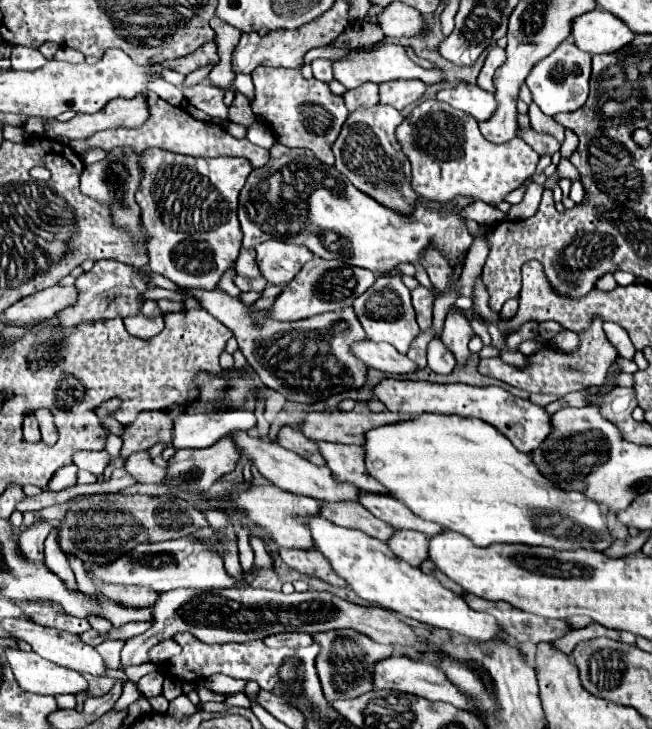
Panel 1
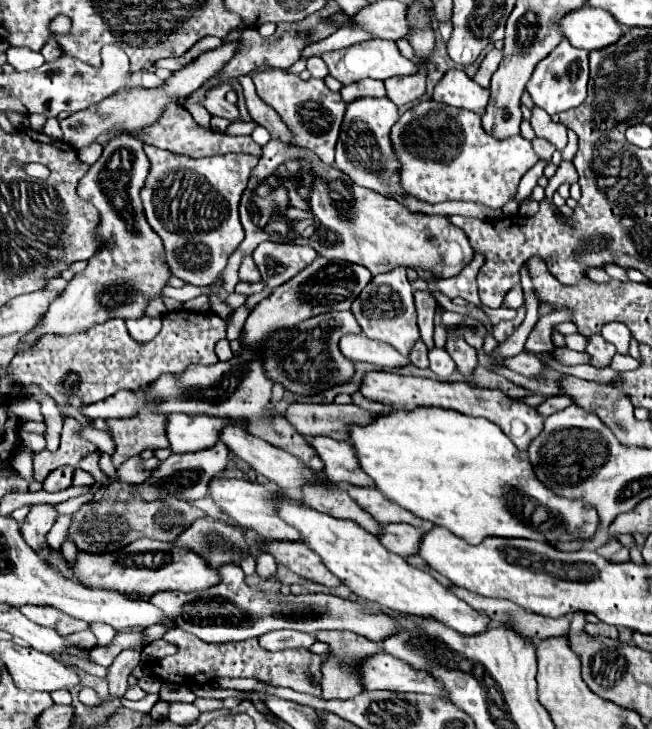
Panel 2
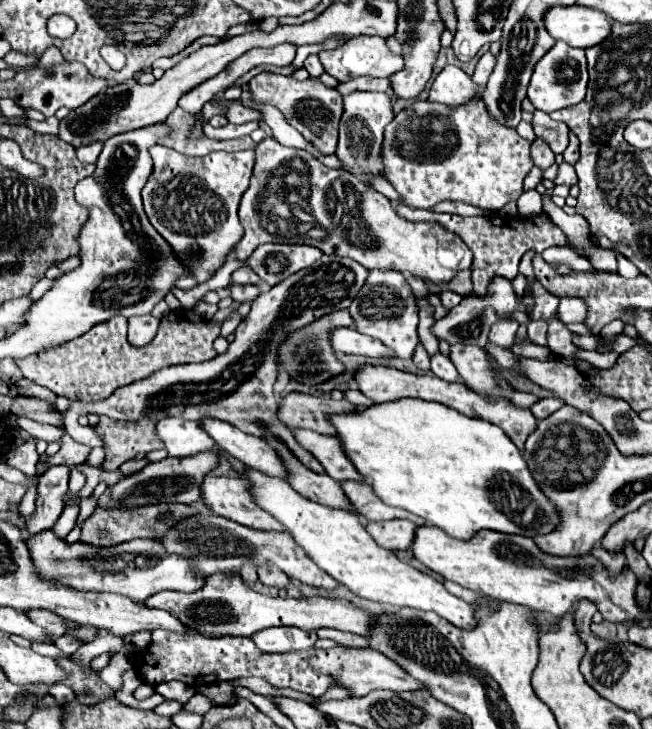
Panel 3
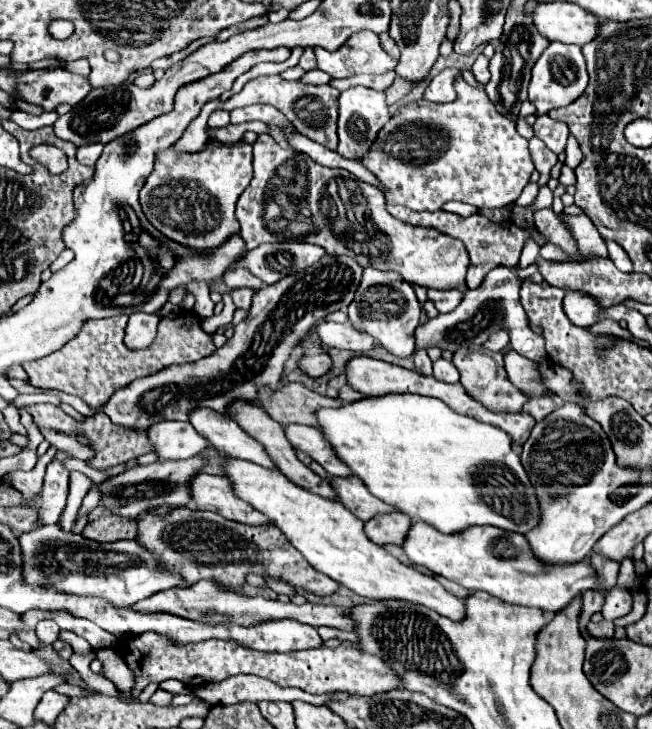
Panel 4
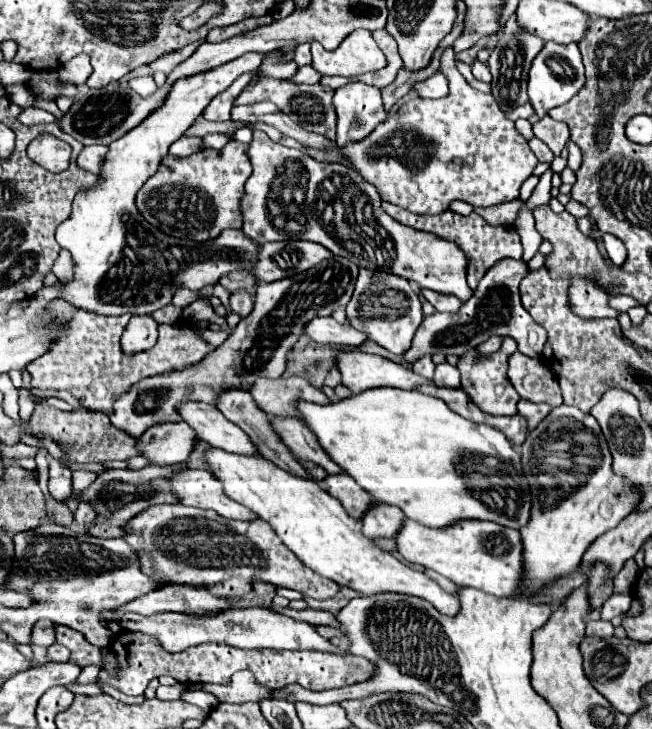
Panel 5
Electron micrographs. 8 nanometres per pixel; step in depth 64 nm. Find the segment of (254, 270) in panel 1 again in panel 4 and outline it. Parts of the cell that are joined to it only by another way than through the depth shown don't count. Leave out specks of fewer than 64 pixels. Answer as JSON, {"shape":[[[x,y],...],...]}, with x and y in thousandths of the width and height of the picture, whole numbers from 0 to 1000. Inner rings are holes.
{"shape":[[[356,368],[356,370],[350,370],[344,379],[340,379],[340,384],[344,384],[344,390],[347,390],[347,395],[350,398],[362,398],[362,395],[387,395],[387,398],[399,398],[405,390],[393,381],[393,379],[387,379],[380,370],[374,370],[374,368]]]}

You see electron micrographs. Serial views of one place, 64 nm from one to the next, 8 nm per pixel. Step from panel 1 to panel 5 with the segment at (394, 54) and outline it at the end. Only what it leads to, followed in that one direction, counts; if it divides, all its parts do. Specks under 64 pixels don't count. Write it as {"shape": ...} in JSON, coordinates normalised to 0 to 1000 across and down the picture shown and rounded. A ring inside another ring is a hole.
{"shape":[[[564,41],[540,44],[540,49],[531,49],[525,60],[509,71],[497,69],[485,58],[475,58],[475,63],[479,63],[479,93],[491,102],[540,107],[561,99],[577,99],[592,91],[589,74]]]}

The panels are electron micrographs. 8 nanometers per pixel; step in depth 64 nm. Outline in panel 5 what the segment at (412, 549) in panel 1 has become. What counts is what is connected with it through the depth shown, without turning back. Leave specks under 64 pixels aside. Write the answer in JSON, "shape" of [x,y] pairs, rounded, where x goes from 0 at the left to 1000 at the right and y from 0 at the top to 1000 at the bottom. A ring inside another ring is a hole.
{"shape":[[[580,689],[555,708],[555,730],[564,738],[604,738],[610,724],[617,722],[620,702],[607,694]]]}

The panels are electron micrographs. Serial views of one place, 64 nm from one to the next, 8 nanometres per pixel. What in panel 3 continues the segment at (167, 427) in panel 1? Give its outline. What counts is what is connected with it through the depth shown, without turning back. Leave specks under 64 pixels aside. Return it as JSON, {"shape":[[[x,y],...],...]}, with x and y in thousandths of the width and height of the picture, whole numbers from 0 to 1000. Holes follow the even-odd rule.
{"shape":[[[156,571],[147,584],[147,595],[160,606],[163,628],[156,634],[160,645],[178,645],[187,634],[202,631],[215,623],[245,617],[248,606],[236,595],[236,576],[218,573],[206,579],[178,579],[166,571]]]}

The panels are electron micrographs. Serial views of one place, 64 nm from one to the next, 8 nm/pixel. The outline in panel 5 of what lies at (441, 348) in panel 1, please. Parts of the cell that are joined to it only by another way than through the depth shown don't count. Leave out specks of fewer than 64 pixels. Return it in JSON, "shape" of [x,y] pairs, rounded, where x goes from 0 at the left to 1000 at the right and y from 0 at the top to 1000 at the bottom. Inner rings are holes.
{"shape":[[[687,497],[672,499],[669,513],[666,513],[666,527],[672,532],[706,532],[706,510],[702,510],[702,505],[690,502]]]}

